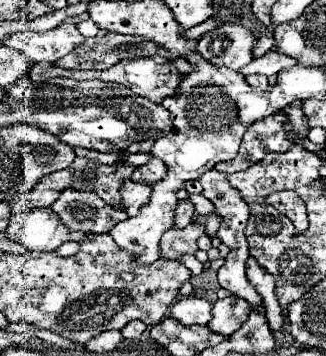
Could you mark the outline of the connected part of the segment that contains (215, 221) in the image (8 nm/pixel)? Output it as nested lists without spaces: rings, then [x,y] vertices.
[[[216,212],[208,216],[195,214],[192,222],[199,222],[199,224],[204,225],[207,235],[216,235],[221,224],[221,217],[219,217]]]

